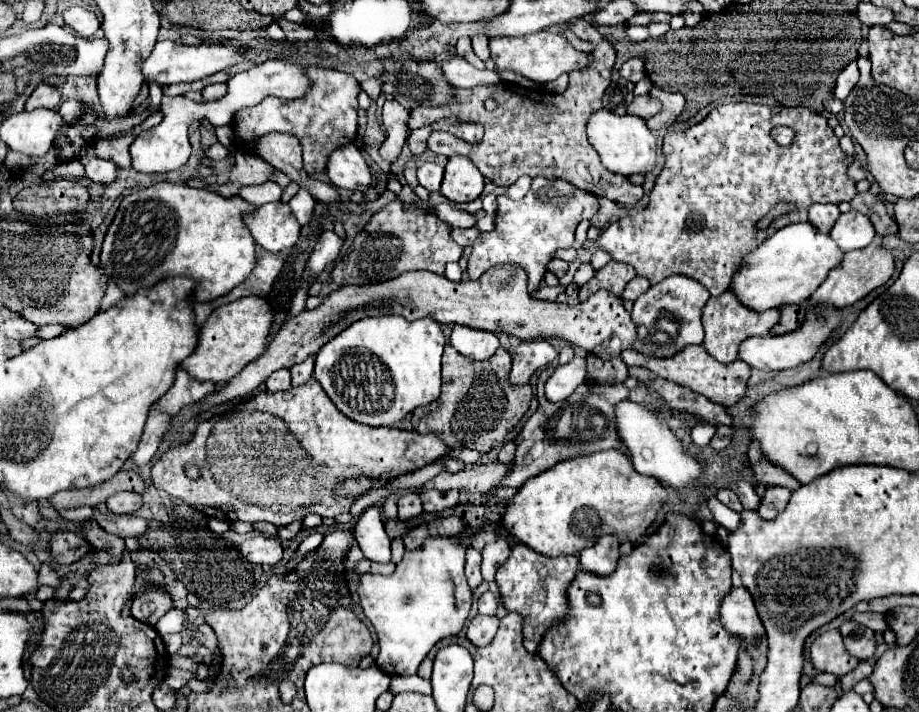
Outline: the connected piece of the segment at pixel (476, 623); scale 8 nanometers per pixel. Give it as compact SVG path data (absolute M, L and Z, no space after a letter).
M477 613L471 623L469 623L469 629L467 629L467 637L473 645L481 647L481 645L487 645L495 633L499 629L499 617L495 615L481 615Z

